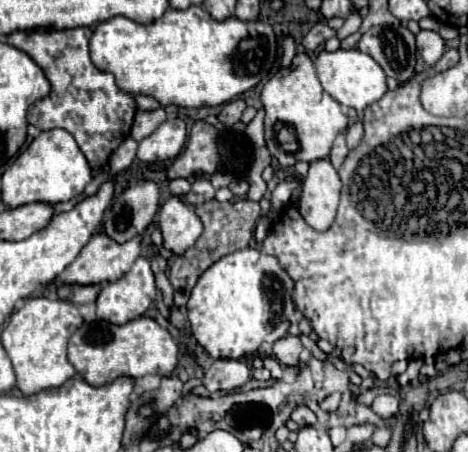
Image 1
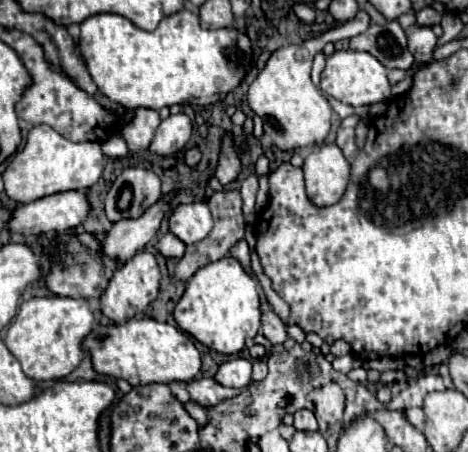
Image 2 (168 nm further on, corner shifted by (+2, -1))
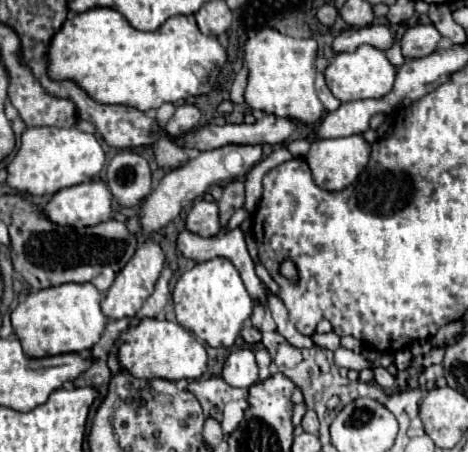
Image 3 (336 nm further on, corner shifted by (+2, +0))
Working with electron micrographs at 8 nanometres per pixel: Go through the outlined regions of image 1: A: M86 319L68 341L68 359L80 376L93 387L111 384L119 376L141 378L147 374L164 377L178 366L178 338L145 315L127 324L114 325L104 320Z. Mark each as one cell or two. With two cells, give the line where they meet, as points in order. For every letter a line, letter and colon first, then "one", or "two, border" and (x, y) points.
A: one

